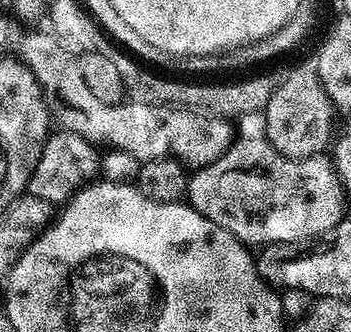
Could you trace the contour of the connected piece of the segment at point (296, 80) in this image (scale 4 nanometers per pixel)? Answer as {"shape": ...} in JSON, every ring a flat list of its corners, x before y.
{"shape":[[314,69,295,70,280,81,265,111,267,117,267,142,281,152,281,156,293,160,305,160,314,154,324,153,332,145,331,122,327,113,333,110,331,98,323,91]]}

